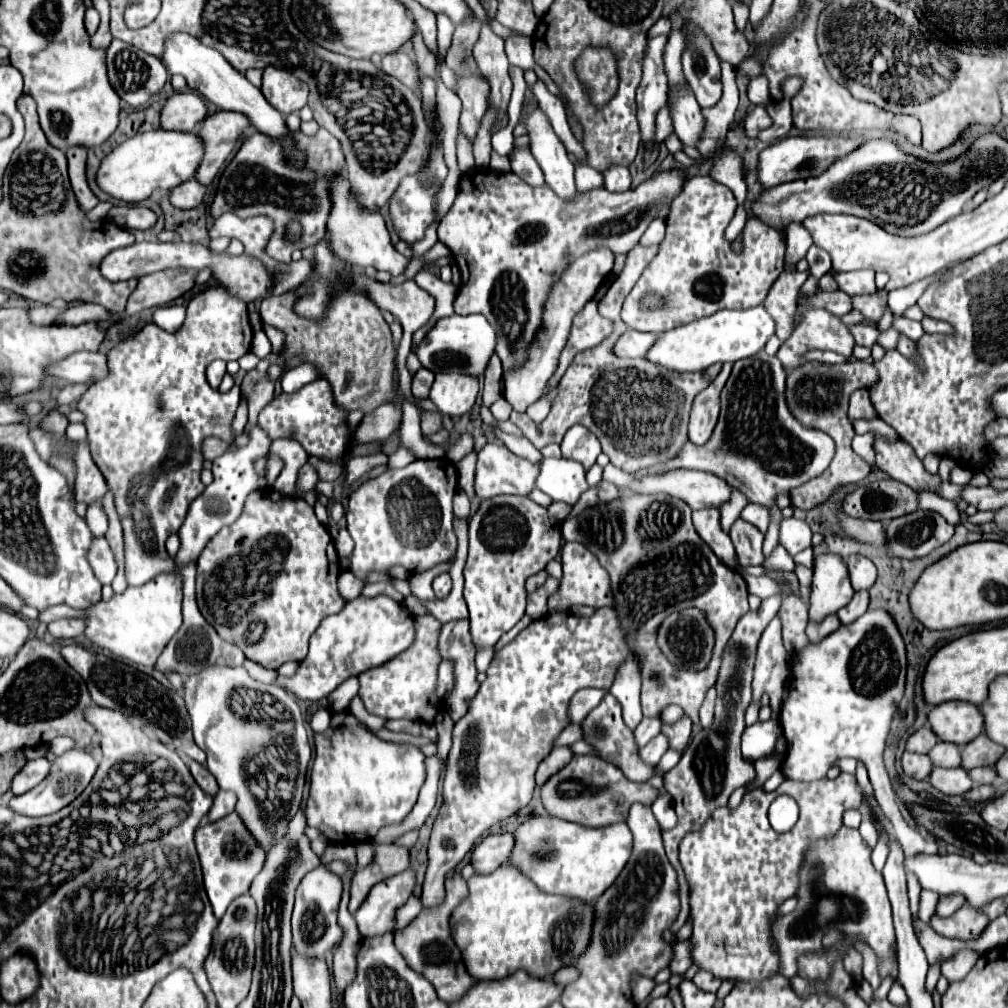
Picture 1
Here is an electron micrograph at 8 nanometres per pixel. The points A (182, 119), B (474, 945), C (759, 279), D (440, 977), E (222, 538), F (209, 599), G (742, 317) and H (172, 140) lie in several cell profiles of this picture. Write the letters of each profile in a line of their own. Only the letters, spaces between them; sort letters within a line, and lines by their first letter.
A
B
C
D
E F
G
H

